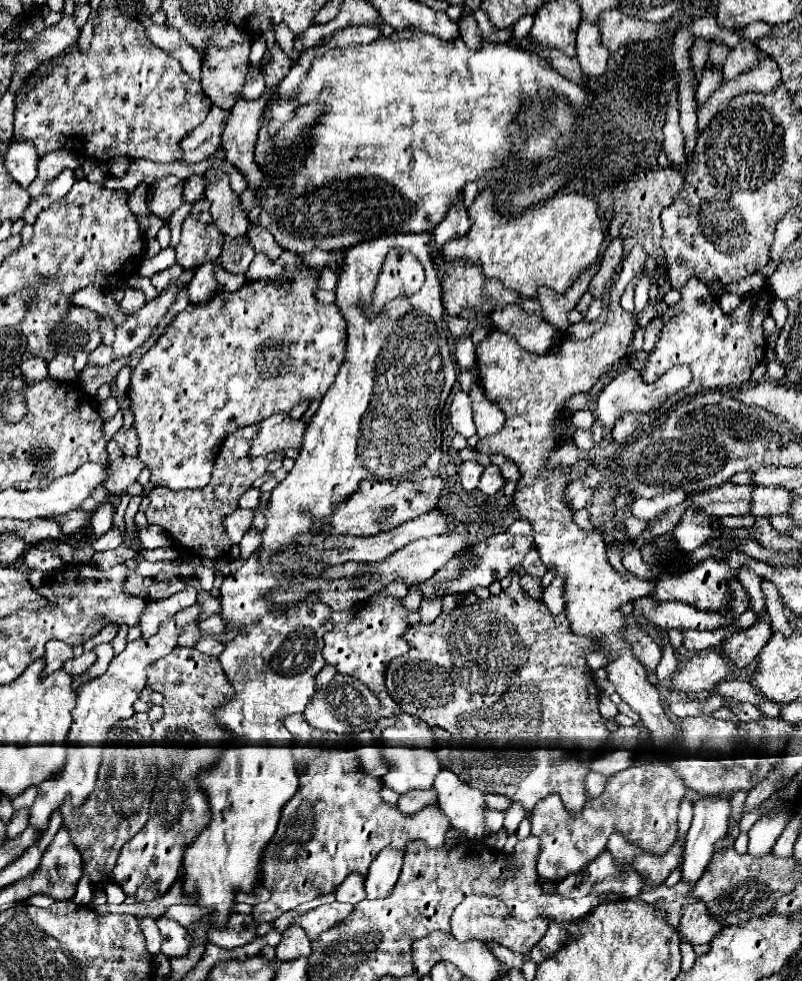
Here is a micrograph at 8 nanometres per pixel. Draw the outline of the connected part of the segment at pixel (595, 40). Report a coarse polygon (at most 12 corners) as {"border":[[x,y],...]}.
{"border":[[586,20],[578,26],[576,58],[584,76],[606,72],[608,50],[600,30]]}

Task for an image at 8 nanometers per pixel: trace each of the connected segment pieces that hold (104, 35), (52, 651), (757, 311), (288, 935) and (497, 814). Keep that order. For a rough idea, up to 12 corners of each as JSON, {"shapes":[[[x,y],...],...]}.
{"shapes":[[[134,16],[54,59],[14,140],[174,162],[210,104]],[[62,640],[46,642],[44,678],[72,658],[72,646]],[[690,278],[664,320],[644,380],[676,364],[688,394],[744,384],[764,360],[774,294],[724,314]],[[290,924],[276,946],[278,960],[312,952],[304,928]],[[488,808],[486,834],[498,832],[504,812]]]}

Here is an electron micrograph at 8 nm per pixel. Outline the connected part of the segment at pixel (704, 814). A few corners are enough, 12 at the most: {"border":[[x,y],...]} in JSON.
{"border":[[704,798],[682,856],[682,880],[696,884],[716,842],[726,838],[730,800]]}

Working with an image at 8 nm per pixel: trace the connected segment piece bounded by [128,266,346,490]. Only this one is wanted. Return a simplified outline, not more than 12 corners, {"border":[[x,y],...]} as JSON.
{"border":[[320,272],[188,306],[128,388],[150,482],[314,402],[346,346]]}

